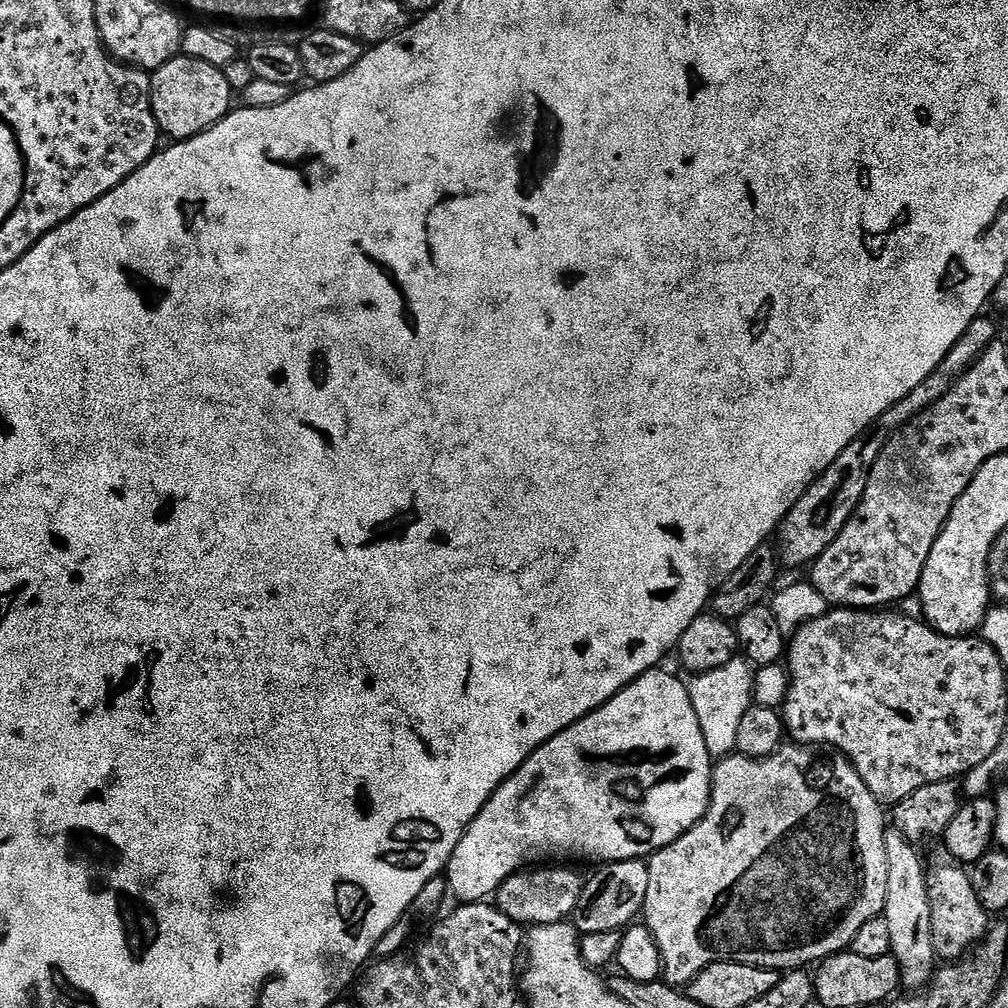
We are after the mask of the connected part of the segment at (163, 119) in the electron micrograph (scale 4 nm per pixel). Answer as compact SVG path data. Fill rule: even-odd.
M177 54L170 62L151 73L152 109L161 133L171 136L173 141L189 140L210 130L219 120L233 111L234 93L230 82L226 82L223 68L210 66L210 62L198 62Z

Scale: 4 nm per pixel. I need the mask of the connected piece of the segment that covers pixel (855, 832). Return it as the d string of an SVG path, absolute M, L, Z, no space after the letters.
M788 742L775 754L761 760L739 754L723 757L712 769L712 801L706 815L689 832L682 834L682 838L646 860L650 886L646 886L642 920L654 942L658 942L664 967L663 979L673 986L687 986L695 976L702 974L702 970L706 970L706 966L718 962L742 962L756 964L759 968L800 970L845 951L851 945L854 934L862 930L863 924L881 915L886 906L886 825L883 811L885 809L880 799L868 789L866 782L862 782L851 760L835 748Z

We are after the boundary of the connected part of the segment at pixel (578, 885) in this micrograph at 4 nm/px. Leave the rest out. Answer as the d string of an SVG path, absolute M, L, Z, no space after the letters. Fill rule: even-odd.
M536 866L518 871L497 890L494 903L521 926L563 924L575 913L586 883L585 877L572 868L575 867Z

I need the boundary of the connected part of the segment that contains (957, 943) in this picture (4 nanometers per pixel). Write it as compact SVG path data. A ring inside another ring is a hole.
M959 863L936 864L927 869L930 919L934 929L934 950L944 962L959 962L988 935L990 914L974 894L972 877Z

